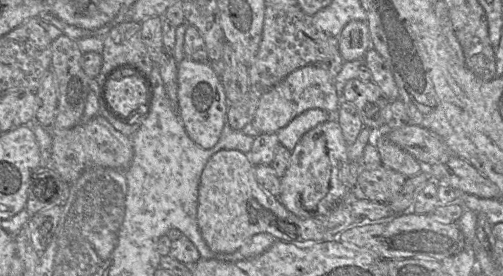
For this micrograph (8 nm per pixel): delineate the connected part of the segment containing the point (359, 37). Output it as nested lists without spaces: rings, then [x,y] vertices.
[[[353,20],[348,22],[338,36],[338,50],[343,61],[363,59],[366,51],[372,47],[372,40],[367,22]]]

